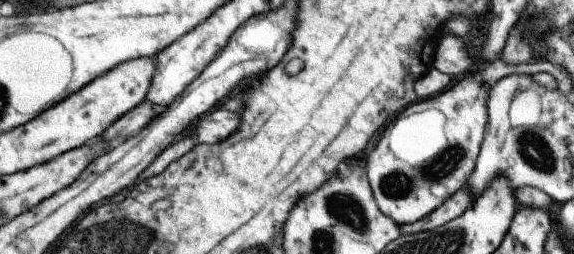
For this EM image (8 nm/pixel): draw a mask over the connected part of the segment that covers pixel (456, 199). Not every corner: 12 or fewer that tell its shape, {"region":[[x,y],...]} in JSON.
{"region":[[462,185],[437,209],[409,225],[402,235],[439,227],[458,218],[474,202]]}

